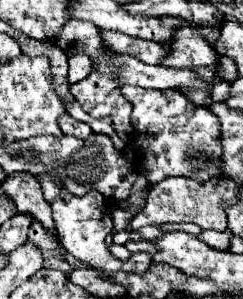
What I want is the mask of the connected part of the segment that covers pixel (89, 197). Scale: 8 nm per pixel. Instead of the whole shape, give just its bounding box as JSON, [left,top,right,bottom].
[38,176,152,274]

